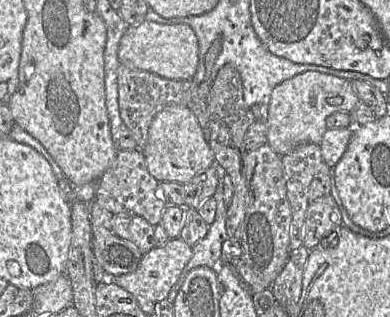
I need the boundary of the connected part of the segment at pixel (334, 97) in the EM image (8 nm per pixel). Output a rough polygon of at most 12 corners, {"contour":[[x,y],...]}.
{"contour":[[306,71],[275,86],[267,143],[318,144],[359,102],[350,80]]}

